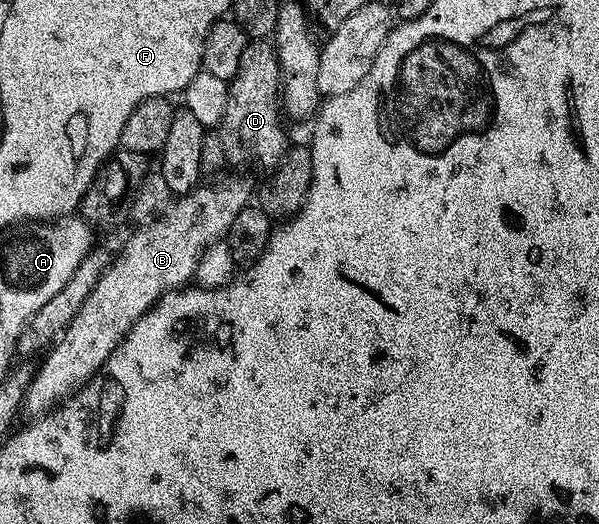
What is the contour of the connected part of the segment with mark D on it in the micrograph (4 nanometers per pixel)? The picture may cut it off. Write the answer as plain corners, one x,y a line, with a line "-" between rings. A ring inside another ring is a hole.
249,41
248,47
242,52
242,60
238,63
238,72
227,83
228,95
226,108
218,125
218,137
224,149
224,161
229,167
249,166
252,170
271,172
284,161
290,143
280,138
284,134
282,119
282,106
278,101
280,97
280,65
276,60
276,52
271,41

